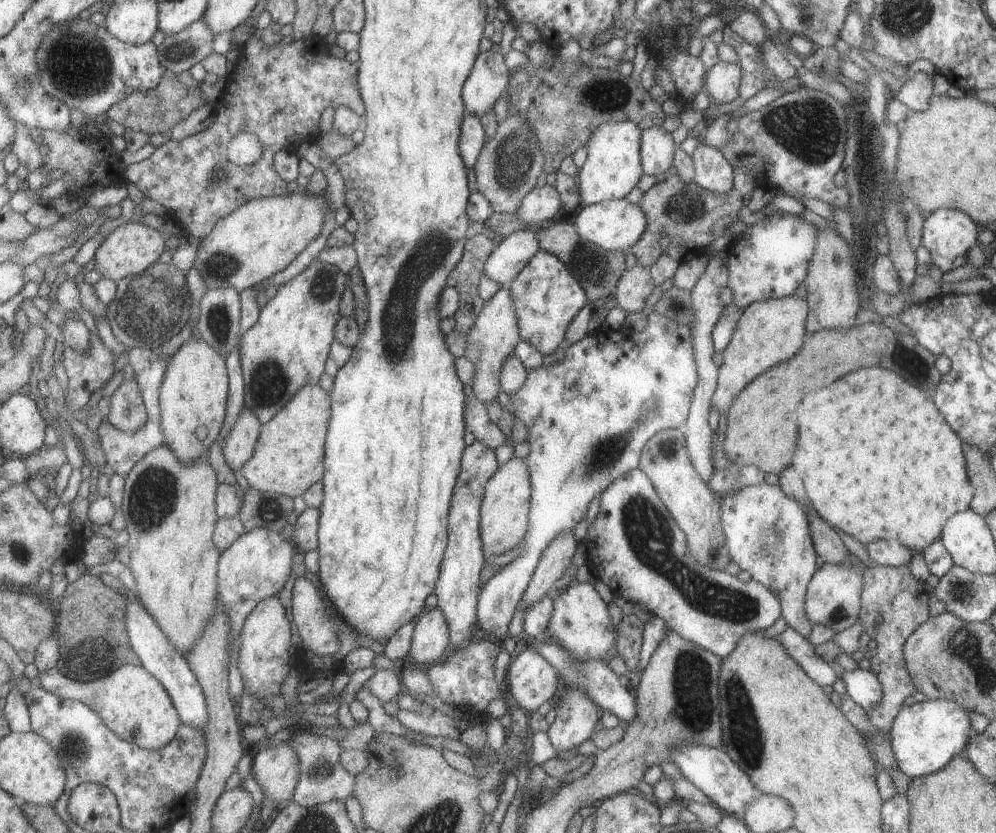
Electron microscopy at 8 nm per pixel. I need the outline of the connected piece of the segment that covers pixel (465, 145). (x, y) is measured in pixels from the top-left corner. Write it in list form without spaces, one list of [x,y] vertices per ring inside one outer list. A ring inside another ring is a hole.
[[[467,115],[463,126],[462,154],[469,169],[476,169],[484,148],[489,143],[488,133],[480,116]]]

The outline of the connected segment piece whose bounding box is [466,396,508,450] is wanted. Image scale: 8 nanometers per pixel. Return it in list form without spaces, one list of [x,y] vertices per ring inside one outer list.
[[[474,396],[468,398],[466,404],[469,430],[477,440],[481,440],[492,450],[508,444],[508,434],[492,420],[489,406],[483,400]]]

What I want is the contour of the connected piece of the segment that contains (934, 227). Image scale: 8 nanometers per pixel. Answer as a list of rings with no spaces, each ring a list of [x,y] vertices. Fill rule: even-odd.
[[[939,208],[925,217],[922,245],[930,252],[932,263],[942,272],[949,273],[968,263],[968,252],[979,245],[977,223],[959,210]]]

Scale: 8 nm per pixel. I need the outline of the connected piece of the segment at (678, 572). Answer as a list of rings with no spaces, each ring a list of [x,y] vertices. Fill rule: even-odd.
[[[639,468],[620,476],[602,492],[599,512],[582,542],[589,548],[588,562],[594,575],[616,596],[633,604],[646,605],[654,616],[666,622],[670,630],[721,659],[736,648],[742,636],[750,632],[763,632],[780,618],[780,601],[767,586],[754,579],[743,582],[726,571],[708,568],[690,554],[685,532],[664,506],[651,478]]]

